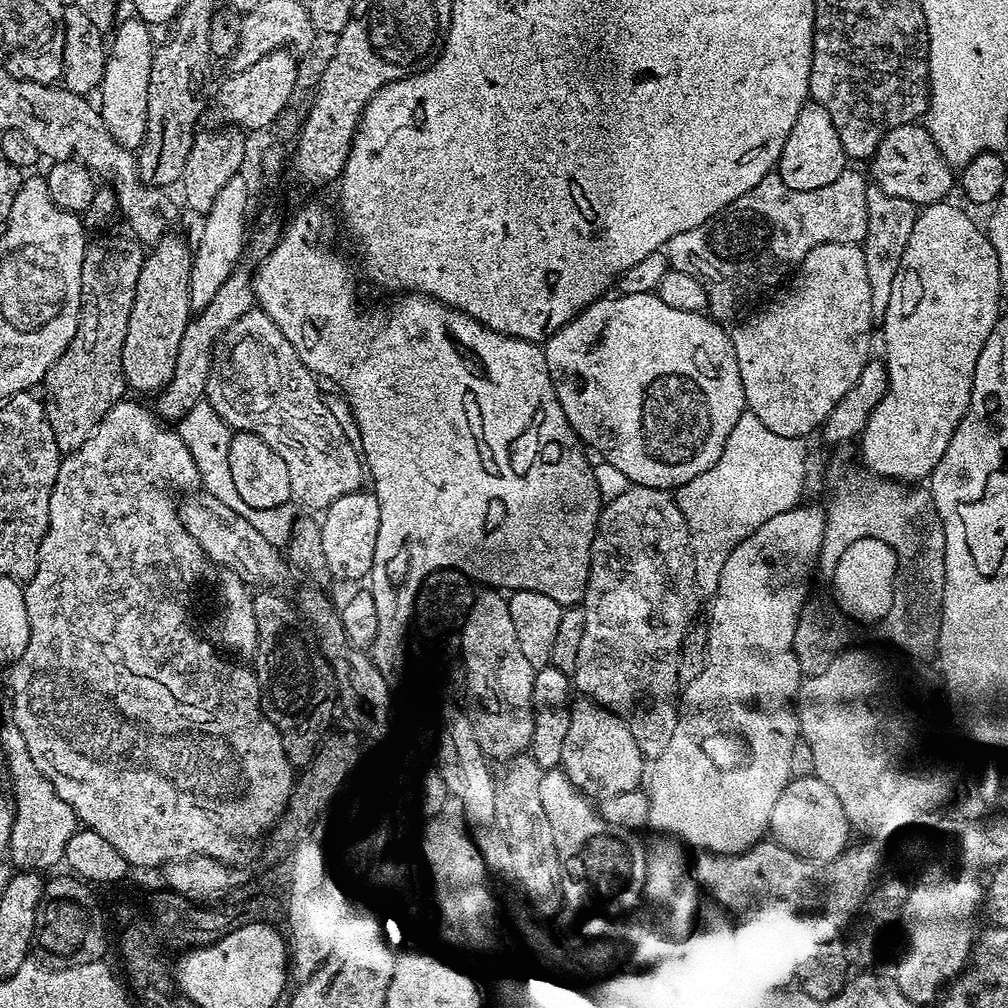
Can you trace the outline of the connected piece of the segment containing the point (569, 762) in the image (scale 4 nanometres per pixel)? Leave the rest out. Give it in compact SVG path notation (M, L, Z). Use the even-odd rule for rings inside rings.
M589 698L577 699L572 705L570 730L566 730L566 742L562 742L560 764L576 789L596 802L640 788L646 776L646 757L638 742L634 742L630 726L609 708Z

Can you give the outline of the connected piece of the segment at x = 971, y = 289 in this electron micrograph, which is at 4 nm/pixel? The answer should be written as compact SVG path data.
M941 202L939 204L930 204L921 207L916 221L914 222L914 230L910 230L910 240L906 242L906 250L902 254L902 262L898 266L898 274L894 274L894 286L890 290L890 306L886 306L886 314L882 321L882 327L884 327L884 348L888 351L888 356L886 355L886 363L888 365L888 389L882 398L882 402L878 402L878 406L874 406L874 410L870 414L870 418L866 422L863 432L861 432L858 437L858 443L860 443L860 456L865 460L863 463L867 465L871 471L901 482L918 482L921 481L918 479L922 476L924 476L924 478L931 477L932 468L938 466L938 458L942 458L942 454L946 454L946 446L950 446L950 438L954 438L954 430L958 430L958 422L962 422L965 407L970 402L970 390L972 389L974 366L978 362L978 354L982 354L982 346L986 346L986 338L990 338L990 330L994 330L994 322L1000 317L1002 311L1002 305L1000 305L1000 287L1002 287L1002 281L1000 279L1000 271L998 270L998 254L994 250L994 246L988 240L988 233L981 225L979 228L962 209L955 208L954 205L948 203L949 202Z

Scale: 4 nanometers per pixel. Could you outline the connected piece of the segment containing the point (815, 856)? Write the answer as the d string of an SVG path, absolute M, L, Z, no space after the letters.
M813 774L799 776L789 780L786 790L782 790L778 797L774 811L770 813L771 839L799 856L811 860L832 860L850 844L846 813L834 790L826 786L821 778Z

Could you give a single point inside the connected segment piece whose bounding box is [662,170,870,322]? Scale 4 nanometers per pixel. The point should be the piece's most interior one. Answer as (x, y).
(749, 246)

